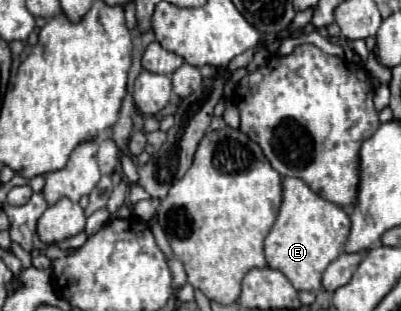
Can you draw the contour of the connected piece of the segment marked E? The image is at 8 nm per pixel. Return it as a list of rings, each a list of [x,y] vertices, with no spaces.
[[[301,179],[281,181],[283,201],[275,225],[265,237],[265,259],[271,269],[281,271],[297,291],[319,291],[325,267],[343,253],[351,221],[345,209],[313,193]]]

